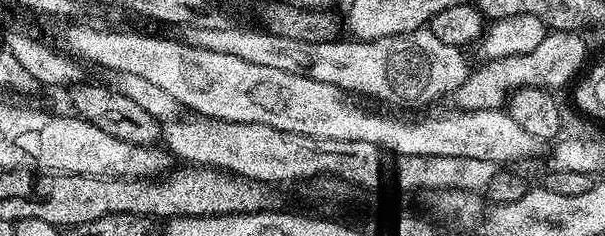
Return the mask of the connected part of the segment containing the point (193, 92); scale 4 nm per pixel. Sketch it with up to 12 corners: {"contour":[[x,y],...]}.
{"contour":[[70,25],[61,48],[183,110],[400,155],[536,156],[505,108],[405,121],[191,45]]}

